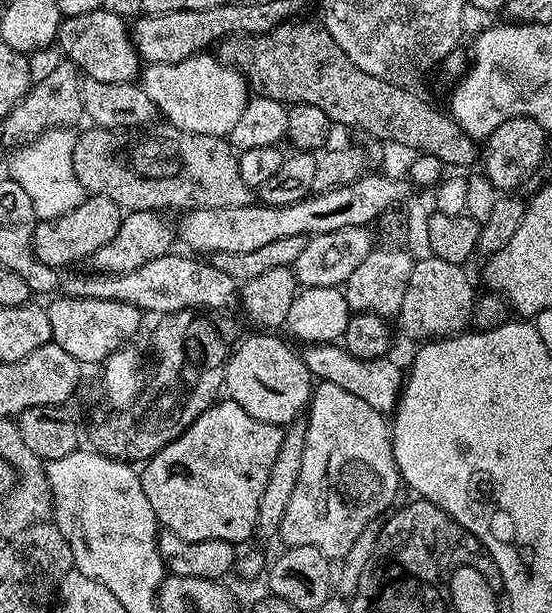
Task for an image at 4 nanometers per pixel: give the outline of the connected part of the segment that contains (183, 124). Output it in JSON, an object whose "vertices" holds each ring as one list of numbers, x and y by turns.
{"vertices":[[209,52,193,55,179,64,149,64,144,67,139,85,157,105,158,115,168,125,216,138,227,136,248,104,251,91,240,70,225,65]]}

